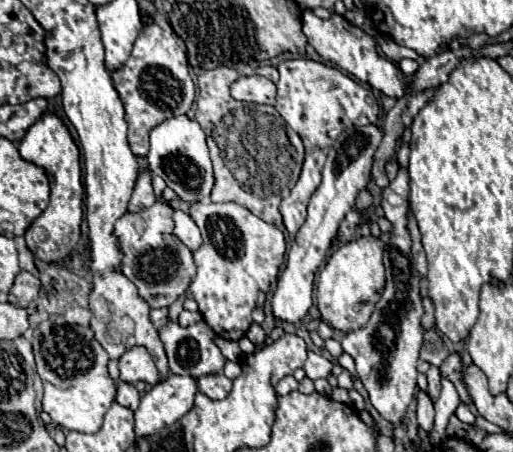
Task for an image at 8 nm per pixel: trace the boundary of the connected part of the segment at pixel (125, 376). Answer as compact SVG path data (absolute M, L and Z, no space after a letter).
M133 347L125 351L119 357L119 371L121 371L121 379L127 383L145 381L149 385L157 385L159 381L159 373L153 363L153 357L145 347Z

